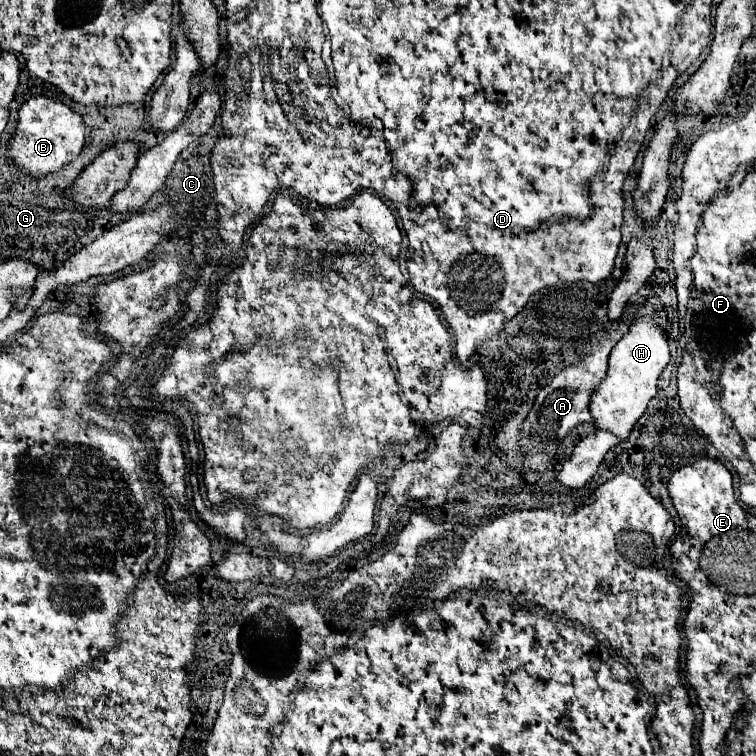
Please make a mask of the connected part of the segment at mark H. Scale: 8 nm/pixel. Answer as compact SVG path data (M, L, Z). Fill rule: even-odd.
M638 314L628 334L612 348L606 378L596 386L590 402L590 412L598 428L610 430L618 438L626 438L636 420L646 412L648 402L658 392L658 378L670 360L670 348L664 328L658 326L654 314Z

